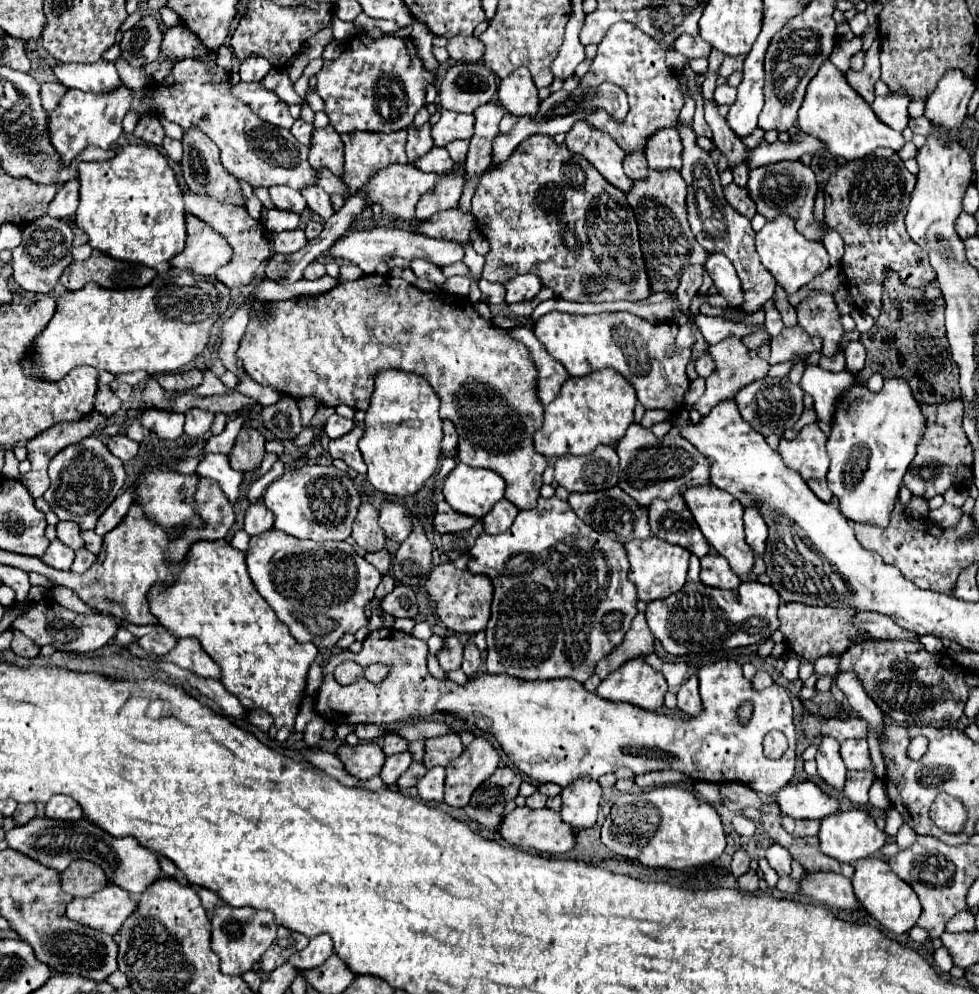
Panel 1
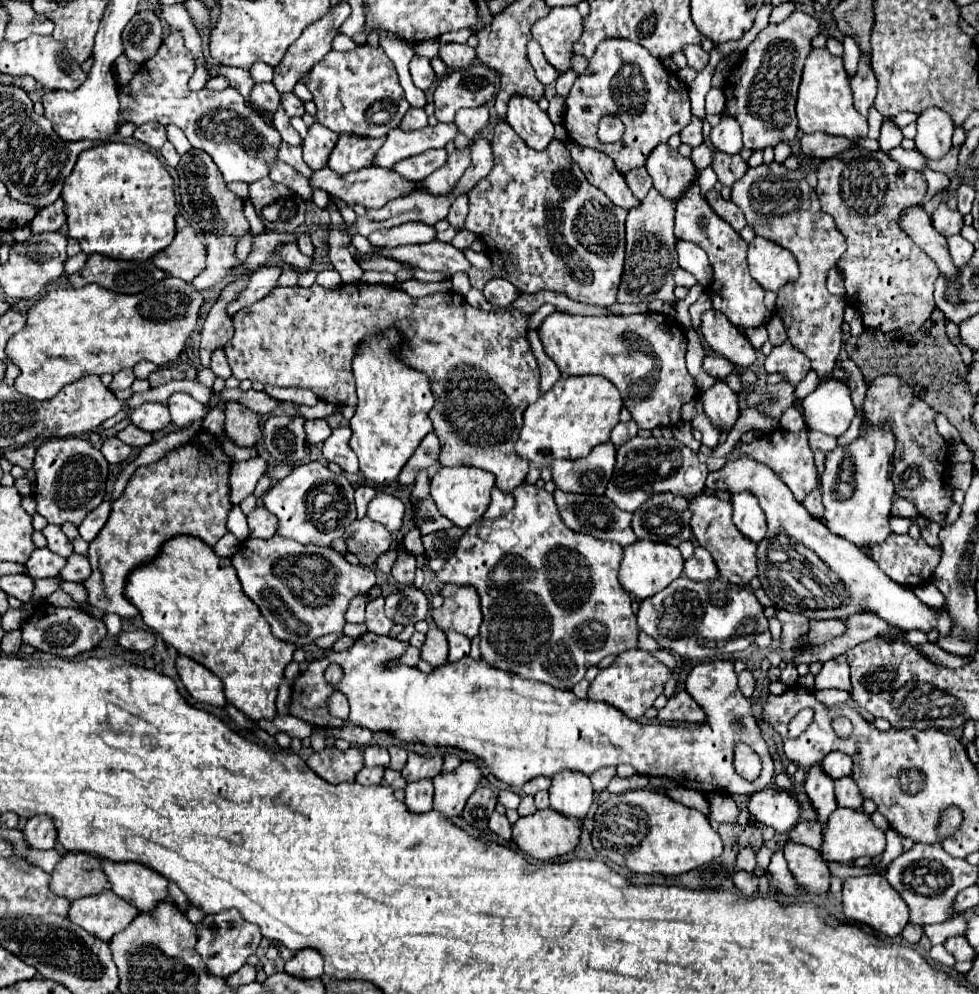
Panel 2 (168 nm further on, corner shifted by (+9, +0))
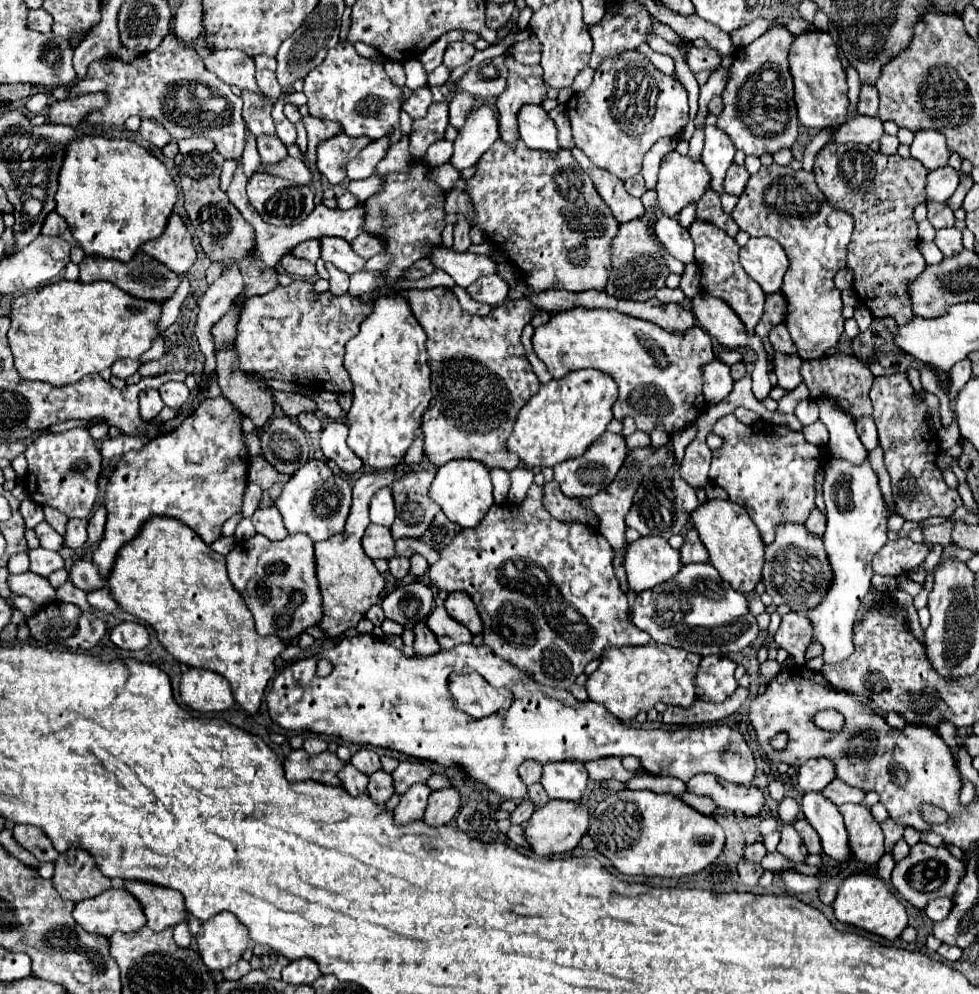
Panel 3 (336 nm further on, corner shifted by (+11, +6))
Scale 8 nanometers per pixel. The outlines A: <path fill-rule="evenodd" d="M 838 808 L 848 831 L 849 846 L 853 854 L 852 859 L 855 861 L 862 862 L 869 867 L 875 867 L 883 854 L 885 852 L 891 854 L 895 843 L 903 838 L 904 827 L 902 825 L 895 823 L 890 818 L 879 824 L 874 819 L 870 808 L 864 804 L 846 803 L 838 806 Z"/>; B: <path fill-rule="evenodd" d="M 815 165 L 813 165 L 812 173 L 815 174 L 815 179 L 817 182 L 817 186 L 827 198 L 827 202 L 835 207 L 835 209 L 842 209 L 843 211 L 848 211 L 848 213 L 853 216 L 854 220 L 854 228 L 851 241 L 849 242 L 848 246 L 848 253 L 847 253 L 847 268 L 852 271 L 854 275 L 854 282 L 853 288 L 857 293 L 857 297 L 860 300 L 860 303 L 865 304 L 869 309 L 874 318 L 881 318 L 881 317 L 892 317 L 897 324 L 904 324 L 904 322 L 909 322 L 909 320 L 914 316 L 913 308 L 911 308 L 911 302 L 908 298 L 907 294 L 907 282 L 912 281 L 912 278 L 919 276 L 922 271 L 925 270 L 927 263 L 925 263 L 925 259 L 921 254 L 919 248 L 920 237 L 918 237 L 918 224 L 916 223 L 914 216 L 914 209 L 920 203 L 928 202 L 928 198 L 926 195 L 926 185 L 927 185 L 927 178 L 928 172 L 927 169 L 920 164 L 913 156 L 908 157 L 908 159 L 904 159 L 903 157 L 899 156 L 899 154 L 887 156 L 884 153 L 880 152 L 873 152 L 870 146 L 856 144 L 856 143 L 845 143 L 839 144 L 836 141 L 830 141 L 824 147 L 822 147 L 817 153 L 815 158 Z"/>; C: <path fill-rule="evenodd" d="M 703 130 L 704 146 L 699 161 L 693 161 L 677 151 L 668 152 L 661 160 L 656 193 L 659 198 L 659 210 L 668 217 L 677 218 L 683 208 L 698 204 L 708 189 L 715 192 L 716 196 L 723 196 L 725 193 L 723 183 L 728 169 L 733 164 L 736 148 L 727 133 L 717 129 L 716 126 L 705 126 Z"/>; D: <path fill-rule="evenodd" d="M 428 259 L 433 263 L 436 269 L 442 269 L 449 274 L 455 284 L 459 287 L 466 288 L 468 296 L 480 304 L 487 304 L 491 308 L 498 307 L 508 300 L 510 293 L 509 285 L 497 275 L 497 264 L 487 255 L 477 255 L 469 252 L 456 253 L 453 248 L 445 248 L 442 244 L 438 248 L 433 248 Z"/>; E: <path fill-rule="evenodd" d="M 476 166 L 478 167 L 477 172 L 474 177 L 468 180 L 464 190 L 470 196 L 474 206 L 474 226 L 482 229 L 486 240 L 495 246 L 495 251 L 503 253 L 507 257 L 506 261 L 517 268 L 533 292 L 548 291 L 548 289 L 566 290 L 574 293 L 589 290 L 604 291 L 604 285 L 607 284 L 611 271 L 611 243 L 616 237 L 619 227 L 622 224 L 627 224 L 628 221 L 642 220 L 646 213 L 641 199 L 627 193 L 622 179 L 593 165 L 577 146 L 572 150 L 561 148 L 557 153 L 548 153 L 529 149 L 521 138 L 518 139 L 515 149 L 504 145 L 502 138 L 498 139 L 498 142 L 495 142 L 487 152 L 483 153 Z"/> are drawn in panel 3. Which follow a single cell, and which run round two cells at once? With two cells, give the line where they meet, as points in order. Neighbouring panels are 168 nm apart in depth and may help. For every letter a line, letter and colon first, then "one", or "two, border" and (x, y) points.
A: two, border (880, 824), (879, 826), (883, 833), (883, 848), (886, 851)
B: one
C: two, border (700, 159), (710, 177), (707, 182), (708, 188)
D: two, border (495, 274), (479, 276), (465, 287)
E: two, border (571, 150), (572, 157), (588, 176), (595, 191), (619, 226)

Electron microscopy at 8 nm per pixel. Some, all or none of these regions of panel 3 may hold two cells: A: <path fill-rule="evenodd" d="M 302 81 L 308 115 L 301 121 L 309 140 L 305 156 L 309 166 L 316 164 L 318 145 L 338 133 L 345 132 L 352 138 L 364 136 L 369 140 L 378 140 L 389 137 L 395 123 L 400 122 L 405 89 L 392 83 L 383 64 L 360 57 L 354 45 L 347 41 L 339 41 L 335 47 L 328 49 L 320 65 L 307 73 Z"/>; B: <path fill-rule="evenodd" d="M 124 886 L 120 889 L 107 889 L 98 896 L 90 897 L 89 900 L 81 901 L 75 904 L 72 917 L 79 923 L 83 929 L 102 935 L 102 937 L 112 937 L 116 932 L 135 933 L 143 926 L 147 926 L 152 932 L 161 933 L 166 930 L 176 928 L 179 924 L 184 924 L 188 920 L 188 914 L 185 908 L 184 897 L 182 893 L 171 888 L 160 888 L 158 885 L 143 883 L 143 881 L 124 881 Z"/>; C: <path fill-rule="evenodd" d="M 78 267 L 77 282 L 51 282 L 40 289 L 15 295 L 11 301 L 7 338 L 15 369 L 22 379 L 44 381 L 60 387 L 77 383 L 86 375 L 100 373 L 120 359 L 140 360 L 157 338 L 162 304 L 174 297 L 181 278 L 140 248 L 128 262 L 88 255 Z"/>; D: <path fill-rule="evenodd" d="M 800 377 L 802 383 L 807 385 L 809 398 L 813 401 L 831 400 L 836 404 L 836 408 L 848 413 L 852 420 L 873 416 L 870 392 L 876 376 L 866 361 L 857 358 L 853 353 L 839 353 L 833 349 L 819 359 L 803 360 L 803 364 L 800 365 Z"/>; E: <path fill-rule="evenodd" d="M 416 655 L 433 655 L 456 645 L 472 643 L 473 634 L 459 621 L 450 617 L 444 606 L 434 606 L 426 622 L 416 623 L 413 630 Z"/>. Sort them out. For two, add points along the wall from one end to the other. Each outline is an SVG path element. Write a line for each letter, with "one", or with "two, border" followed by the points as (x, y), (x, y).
A: two, border (308, 114), (319, 118), (335, 120), (342, 127), (343, 131)
B: two, border (123, 888), (126, 888), (139, 903), (146, 919), (146, 925)
C: two, border (78, 280), (88, 283), (96, 280), (107, 281), (139, 299), (154, 300), (161, 304)
D: one
E: two, border (426, 622), (426, 626), (434, 635), (441, 649)

